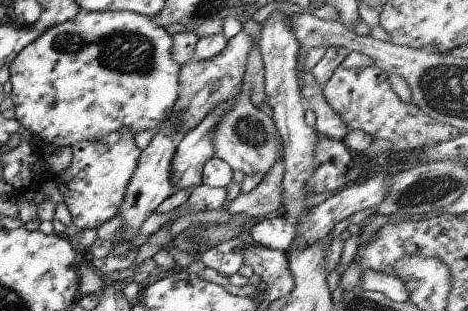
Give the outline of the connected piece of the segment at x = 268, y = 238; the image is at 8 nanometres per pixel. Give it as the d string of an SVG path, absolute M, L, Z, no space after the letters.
M277 216L271 219L266 217L252 224L249 234L254 243L281 252L290 243L294 235L294 228L288 219Z

